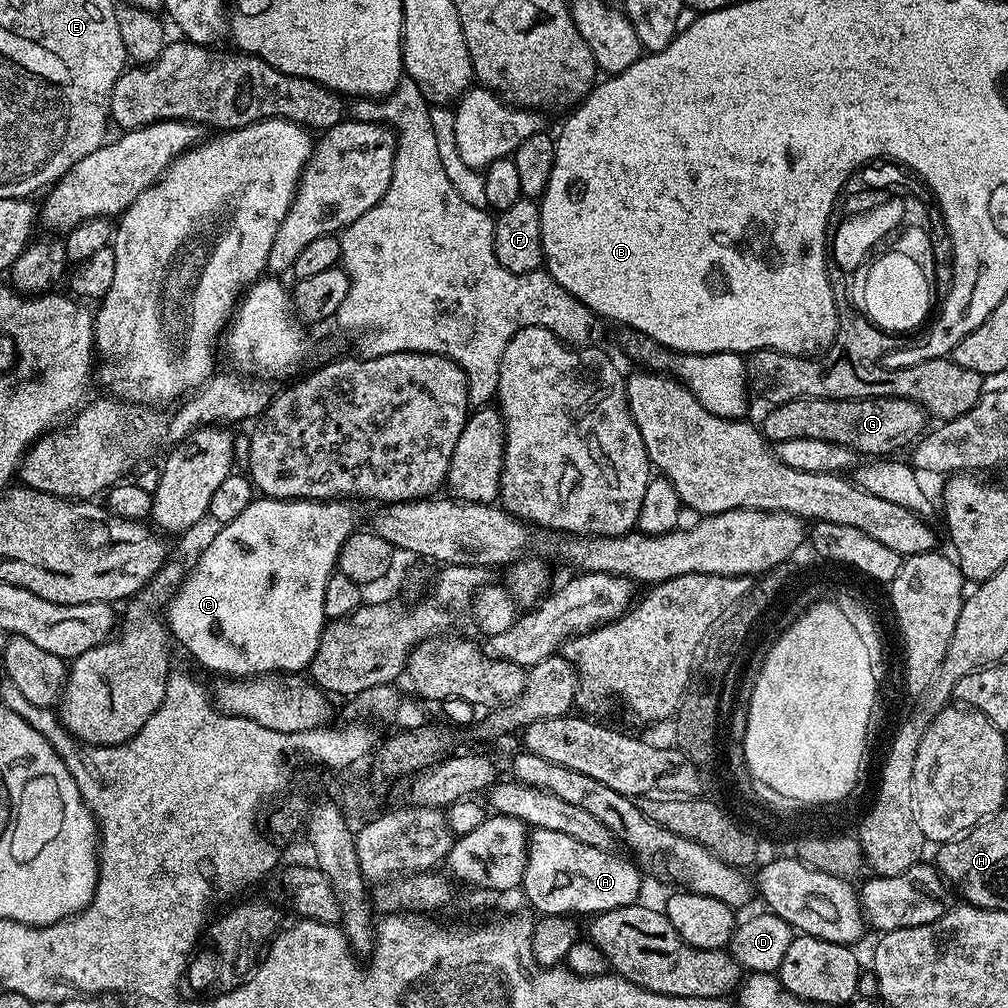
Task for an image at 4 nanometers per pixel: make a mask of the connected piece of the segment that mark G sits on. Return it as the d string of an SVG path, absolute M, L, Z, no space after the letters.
M810 396L803 400L791 400L785 404L777 404L767 409L764 416L762 431L765 440L789 440L790 438L822 438L822 442L838 442L842 446L854 449L858 454L865 452L868 458L888 458L899 448L907 449L925 435L924 420L926 413L922 406L897 396L870 396L867 398L845 398L842 400L827 400L821 396Z

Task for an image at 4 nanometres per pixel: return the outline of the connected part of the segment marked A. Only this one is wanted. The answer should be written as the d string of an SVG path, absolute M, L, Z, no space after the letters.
M537 828L528 838L522 893L544 916L609 912L641 899L641 869L631 859L628 860L623 860L616 852L586 846L578 842L578 838L570 838L570 834Z

